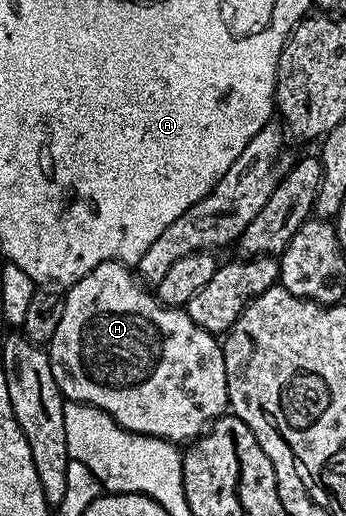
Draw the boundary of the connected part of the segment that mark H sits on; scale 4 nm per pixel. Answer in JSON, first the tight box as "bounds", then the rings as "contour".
{"bounds":[48,262,228,444],"contour":[[[105,262],[88,276],[84,276],[76,285],[69,287],[65,291],[62,304],[62,315],[60,324],[56,328],[56,336],[48,343],[48,353],[52,364],[52,376],[60,388],[63,399],[72,402],[87,402],[90,406],[100,408],[117,426],[123,426],[125,430],[130,430],[133,434],[147,434],[153,438],[166,438],[175,444],[189,444],[195,438],[206,433],[211,422],[215,422],[228,410],[228,380],[226,379],[226,369],[224,368],[224,356],[222,355],[222,343],[213,334],[209,334],[192,316],[186,314],[185,309],[176,306],[165,306],[159,302],[153,293],[146,290],[147,287],[136,277],[135,271],[129,265],[121,262]]]}

